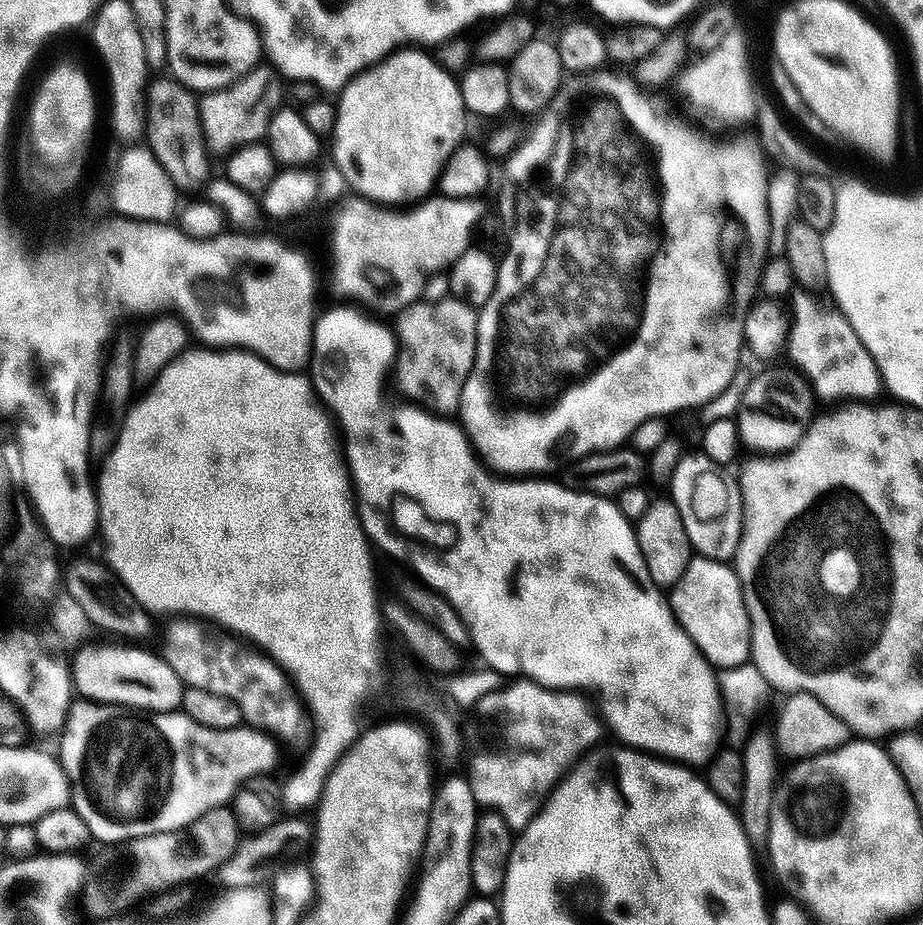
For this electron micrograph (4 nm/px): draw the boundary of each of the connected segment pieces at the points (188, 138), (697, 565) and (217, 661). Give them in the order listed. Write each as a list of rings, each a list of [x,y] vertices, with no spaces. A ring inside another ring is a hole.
[[[168,76],[153,79],[145,97],[145,135],[147,147],[158,158],[179,193],[198,194],[207,187],[209,153],[201,130],[199,101],[191,89]]]
[[[693,555],[686,574],[670,589],[670,603],[676,621],[698,646],[713,669],[723,670],[749,663],[752,654],[752,627],[735,567],[723,560]]]
[[[203,619],[169,620],[172,621],[164,628],[164,641],[158,652],[185,686],[211,690],[222,694],[222,698],[230,698],[230,702],[238,702],[243,723],[274,734],[277,741],[300,744],[309,739],[310,716],[305,701],[271,656],[227,631],[209,626]]]

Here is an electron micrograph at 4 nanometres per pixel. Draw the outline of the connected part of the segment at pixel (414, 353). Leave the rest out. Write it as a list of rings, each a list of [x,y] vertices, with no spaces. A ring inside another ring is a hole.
[[[447,298],[448,300],[421,299],[419,302],[409,304],[395,317],[394,335],[398,345],[394,361],[394,376],[396,372],[396,388],[401,392],[401,397],[412,402],[420,402],[432,388],[433,413],[445,418],[451,417],[459,409],[462,386],[474,366],[476,353],[476,318],[477,309],[470,304],[463,304],[461,300]]]

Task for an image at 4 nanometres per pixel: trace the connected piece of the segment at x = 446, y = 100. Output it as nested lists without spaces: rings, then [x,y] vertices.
[[[397,50],[391,56],[384,57],[378,64],[372,65],[366,71],[355,76],[339,93],[336,104],[336,129],[332,131],[330,143],[332,143],[332,156],[336,159],[336,168],[344,175],[344,180],[349,184],[355,195],[364,197],[381,206],[412,206],[425,199],[437,187],[440,172],[444,164],[454,154],[454,150],[465,139],[464,136],[464,103],[457,77],[453,73],[440,67],[429,53],[424,50]]]

